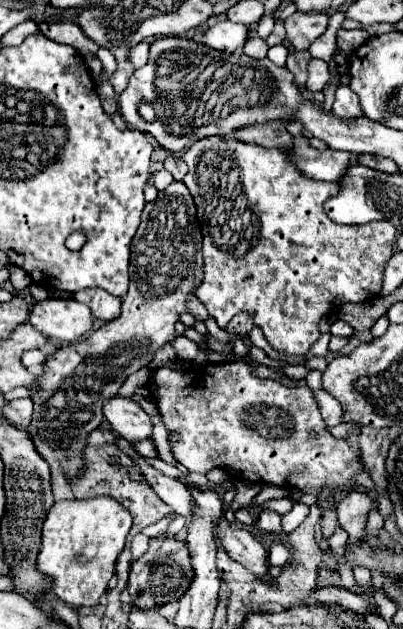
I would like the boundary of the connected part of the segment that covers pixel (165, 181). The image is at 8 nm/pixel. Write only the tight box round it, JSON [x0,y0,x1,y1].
[153,169,173,191]

